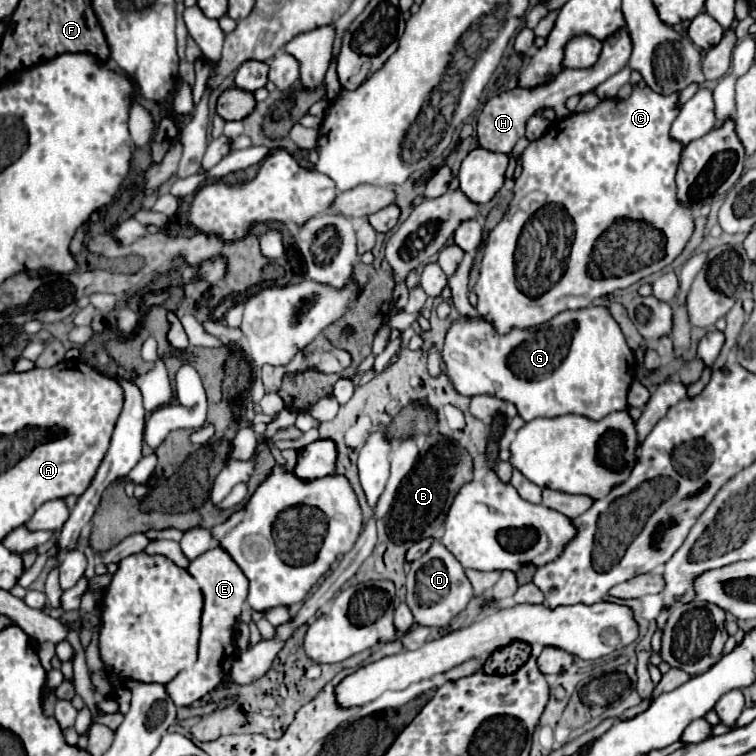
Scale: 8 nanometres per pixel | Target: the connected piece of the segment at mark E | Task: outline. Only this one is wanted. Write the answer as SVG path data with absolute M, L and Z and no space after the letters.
M215 547L201 557L193 559L187 571L198 581L203 593L204 606L201 615L201 639L199 639L199 657L193 667L181 671L173 681L165 685L171 701L177 707L189 707L195 701L203 699L215 691L229 675L229 669L237 657L235 647L235 623L241 615L241 607L247 597L247 577L241 573L237 563L221 547Z

